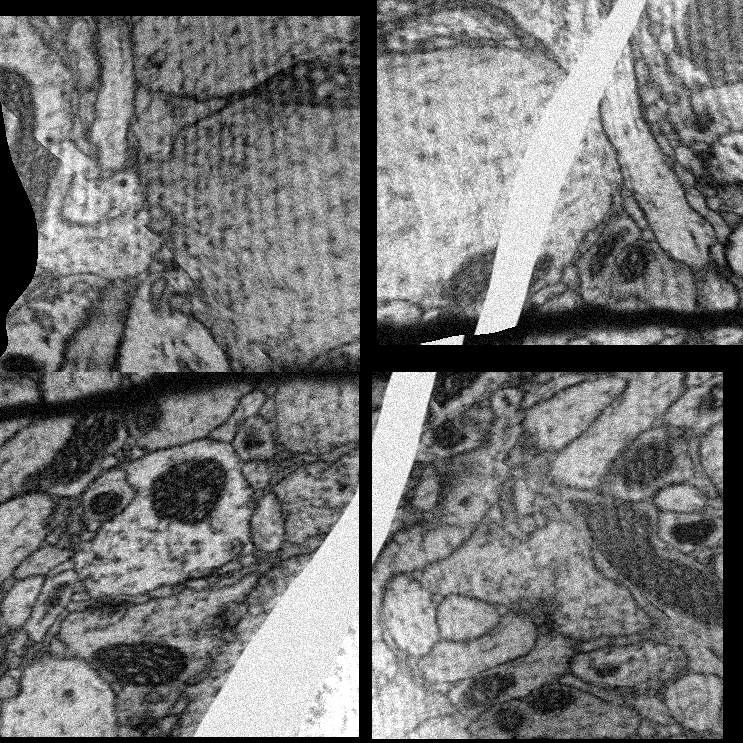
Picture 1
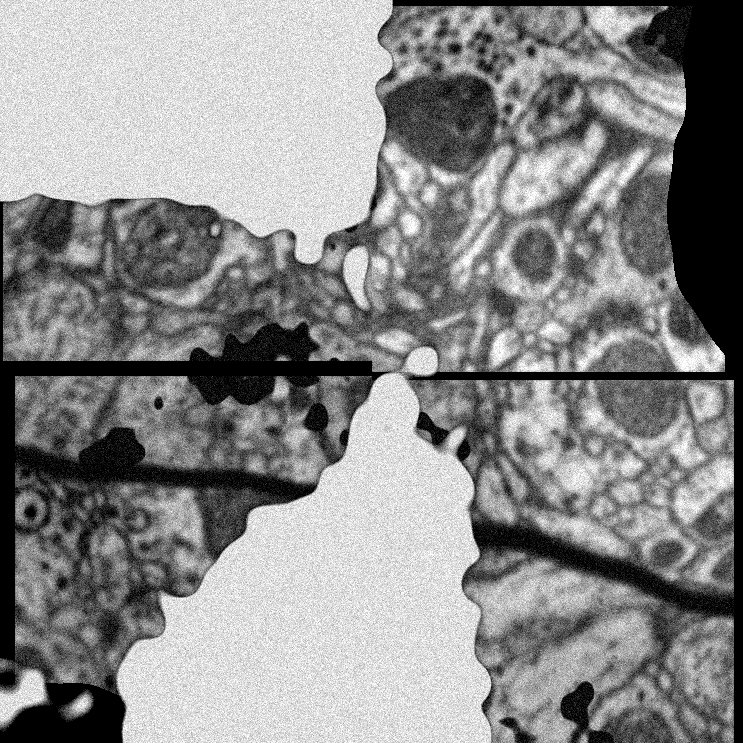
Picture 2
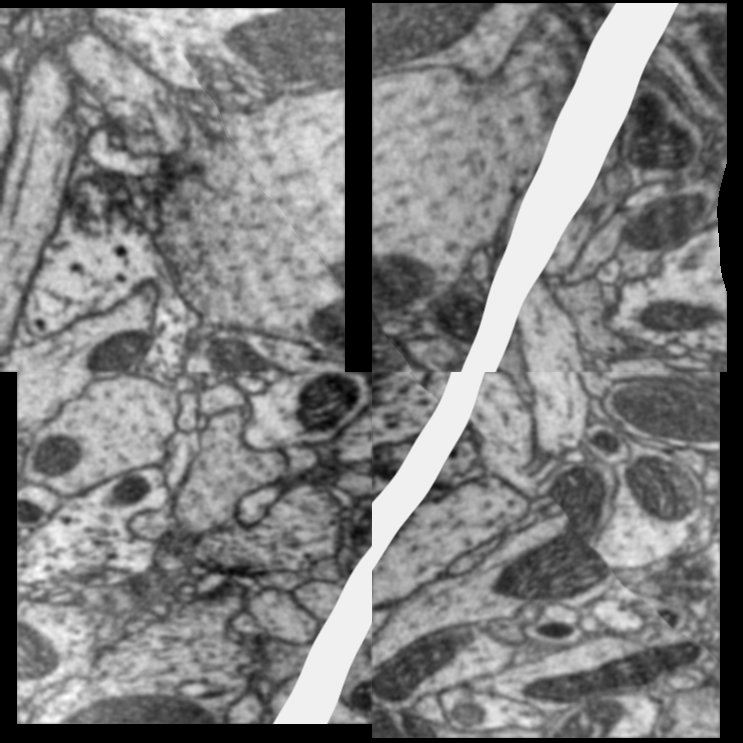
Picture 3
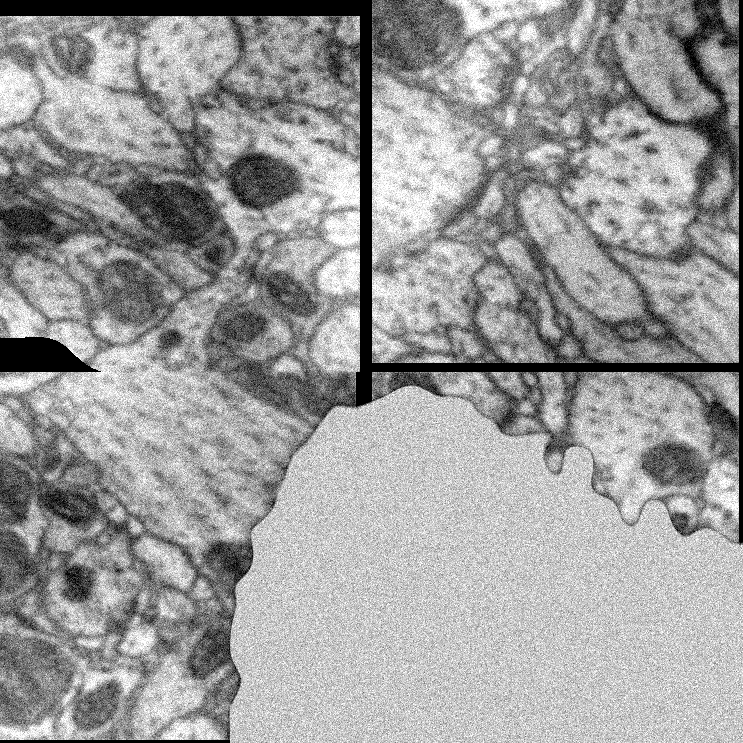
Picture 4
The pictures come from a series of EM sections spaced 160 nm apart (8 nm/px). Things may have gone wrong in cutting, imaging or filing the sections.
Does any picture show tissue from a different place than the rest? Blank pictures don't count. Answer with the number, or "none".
2

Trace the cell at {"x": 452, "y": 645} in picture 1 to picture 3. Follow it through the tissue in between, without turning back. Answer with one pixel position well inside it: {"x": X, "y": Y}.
{"x": 576, "y": 556}

